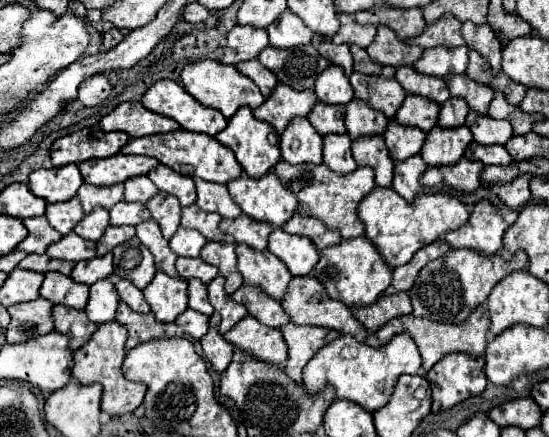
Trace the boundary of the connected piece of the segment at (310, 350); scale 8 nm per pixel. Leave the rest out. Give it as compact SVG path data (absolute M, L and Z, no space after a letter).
M292 322L282 326L280 332L288 344L288 360L286 360L284 372L296 384L302 384L302 368L306 366L306 362L310 362L324 344L340 336L340 332L334 332L334 330L326 330L318 326L296 326Z

